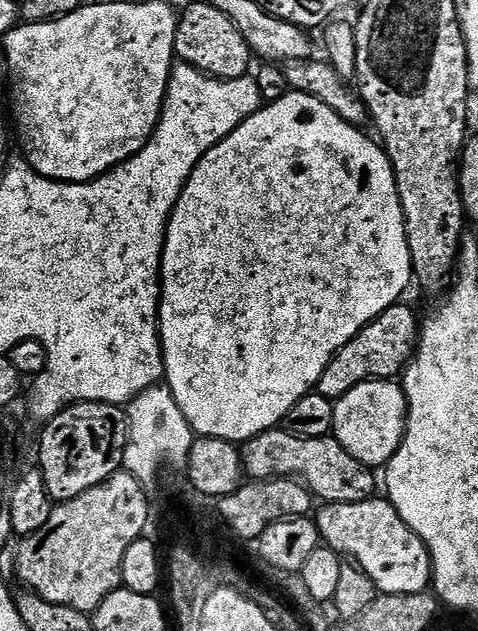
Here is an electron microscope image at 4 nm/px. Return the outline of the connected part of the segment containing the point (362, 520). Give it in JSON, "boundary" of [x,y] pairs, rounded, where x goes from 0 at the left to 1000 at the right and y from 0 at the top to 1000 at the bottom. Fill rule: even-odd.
{"boundary":[[[787,786],[738,799],[695,796],[669,800],[665,808],[655,826],[674,864],[720,886],[736,884],[768,908],[791,940],[883,941],[904,927],[902,883],[889,862],[839,824],[831,805],[808,788]]]}

